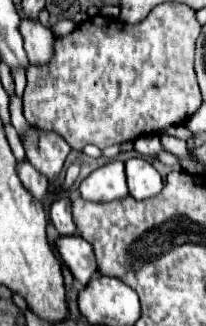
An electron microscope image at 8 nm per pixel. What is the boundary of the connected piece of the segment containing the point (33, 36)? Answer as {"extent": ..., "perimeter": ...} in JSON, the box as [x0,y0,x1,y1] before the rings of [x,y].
{"extent":[18,20,54,64],"perimeter":[[[20,20],[18,30],[22,32],[28,60],[32,64],[46,64],[52,56],[52,42],[54,42],[52,32],[40,22],[32,22],[32,20]]]}

